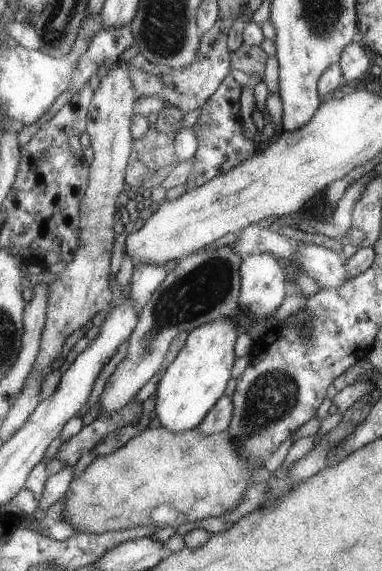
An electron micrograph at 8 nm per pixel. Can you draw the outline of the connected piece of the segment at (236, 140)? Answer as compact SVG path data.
M228 75L218 87L218 91L201 108L200 116L193 125L200 137L200 141L198 141L200 145L196 151L194 169L184 185L186 192L192 191L196 187L202 187L204 183L210 183L212 179L224 175L226 171L230 171L236 165L240 165L244 159L254 155L254 151L252 151L254 141L246 141L242 137L242 129L240 129L240 91L240 83Z

